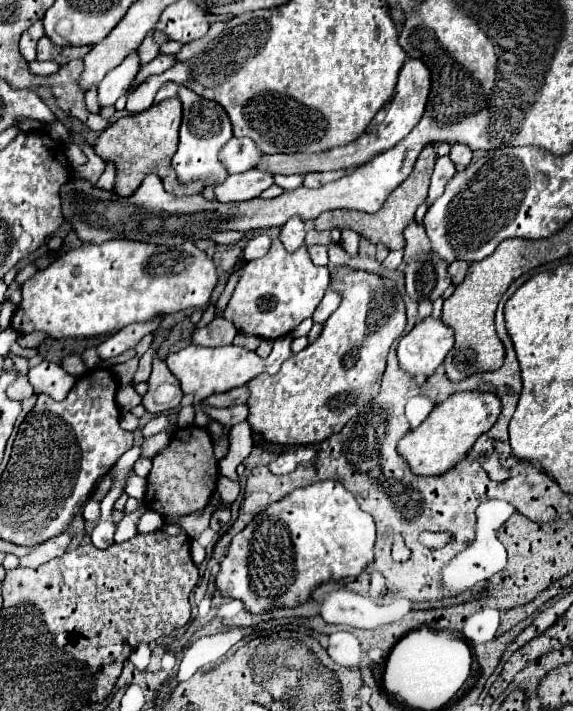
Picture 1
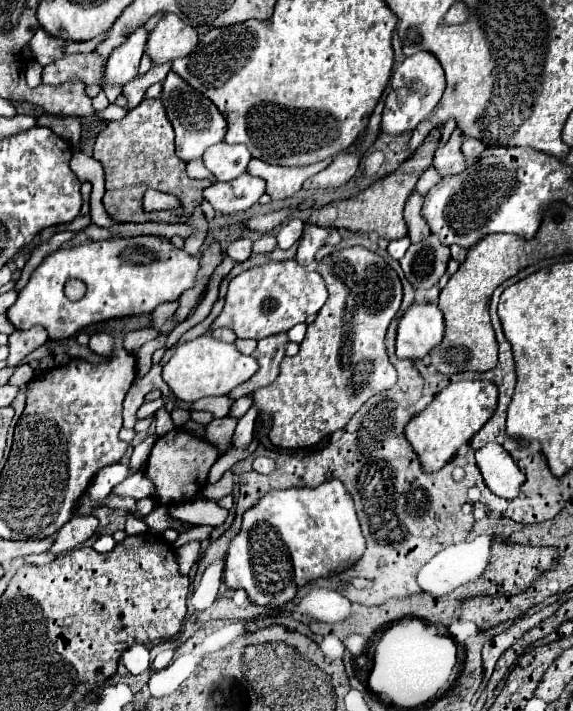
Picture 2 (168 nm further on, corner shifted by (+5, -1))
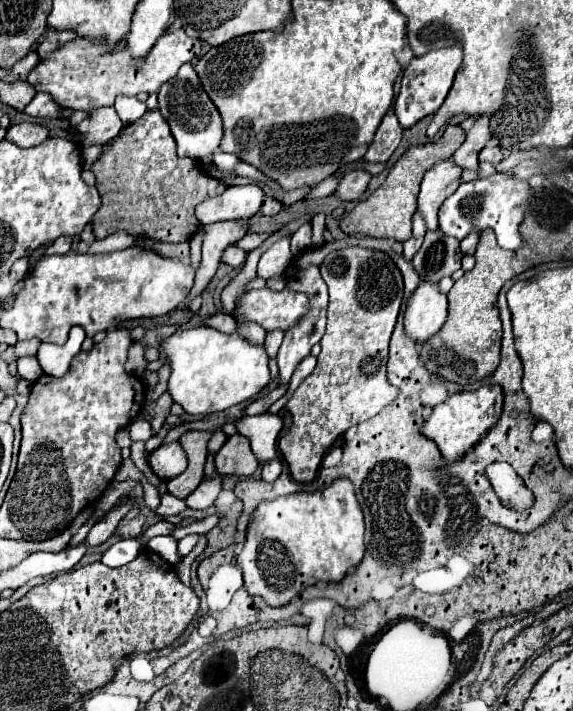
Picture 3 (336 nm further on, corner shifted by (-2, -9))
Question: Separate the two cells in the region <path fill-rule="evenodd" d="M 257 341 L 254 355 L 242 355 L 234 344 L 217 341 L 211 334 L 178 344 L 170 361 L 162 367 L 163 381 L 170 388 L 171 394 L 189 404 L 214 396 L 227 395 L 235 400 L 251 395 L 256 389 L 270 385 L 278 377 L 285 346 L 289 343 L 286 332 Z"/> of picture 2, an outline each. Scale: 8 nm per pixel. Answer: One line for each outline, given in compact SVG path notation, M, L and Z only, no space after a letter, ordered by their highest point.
M286 332L257 341L254 356L259 369L249 381L238 385L227 394L230 399L251 395L256 389L270 385L279 375L279 365L285 356L285 346L289 343Z
M211 334L178 344L175 349L170 361L162 367L162 378L171 394L189 404L203 398L227 395L238 385L249 381L259 369L254 355L242 355L234 344L217 341Z

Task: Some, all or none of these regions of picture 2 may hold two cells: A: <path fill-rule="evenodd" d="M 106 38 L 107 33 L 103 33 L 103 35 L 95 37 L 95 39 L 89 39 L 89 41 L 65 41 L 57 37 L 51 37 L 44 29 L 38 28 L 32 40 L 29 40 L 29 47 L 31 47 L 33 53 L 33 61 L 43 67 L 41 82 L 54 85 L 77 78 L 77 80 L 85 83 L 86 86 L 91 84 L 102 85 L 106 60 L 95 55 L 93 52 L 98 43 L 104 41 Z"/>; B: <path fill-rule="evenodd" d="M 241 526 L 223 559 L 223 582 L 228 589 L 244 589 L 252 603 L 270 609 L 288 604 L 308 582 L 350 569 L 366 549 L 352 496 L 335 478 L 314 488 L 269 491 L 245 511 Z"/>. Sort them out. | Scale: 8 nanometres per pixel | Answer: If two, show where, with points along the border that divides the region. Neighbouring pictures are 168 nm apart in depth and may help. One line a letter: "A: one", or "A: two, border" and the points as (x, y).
A: two, border (92, 52), (61, 56), (46, 64), (43, 68)
B: one

